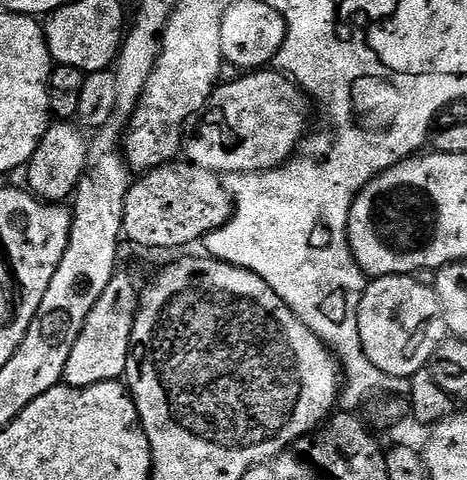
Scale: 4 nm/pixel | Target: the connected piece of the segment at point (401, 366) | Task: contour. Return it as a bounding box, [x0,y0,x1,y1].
[358,276,448,379]

